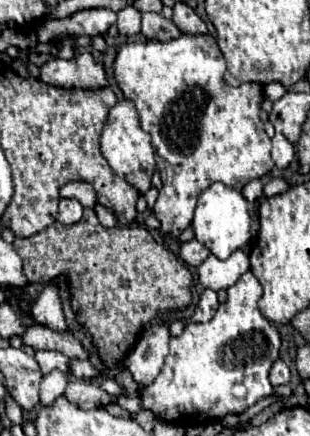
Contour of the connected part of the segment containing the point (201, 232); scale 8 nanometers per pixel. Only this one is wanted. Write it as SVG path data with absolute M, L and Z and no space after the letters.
M214 183L198 197L192 229L196 233L196 239L206 245L212 255L216 255L218 259L226 259L252 239L248 201L242 197L240 191L234 191L222 183Z

